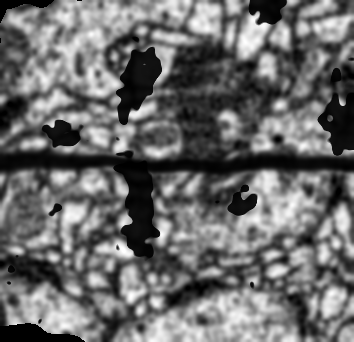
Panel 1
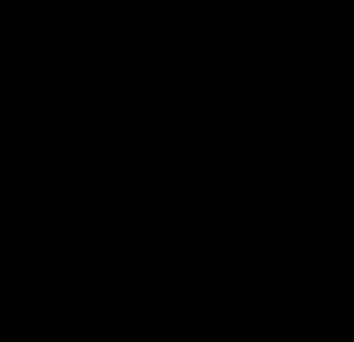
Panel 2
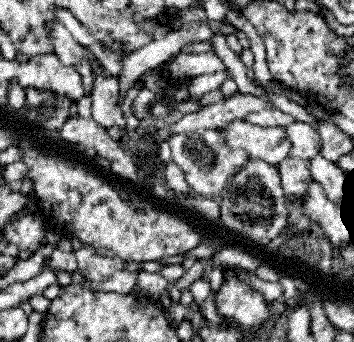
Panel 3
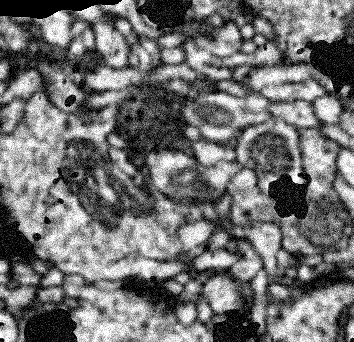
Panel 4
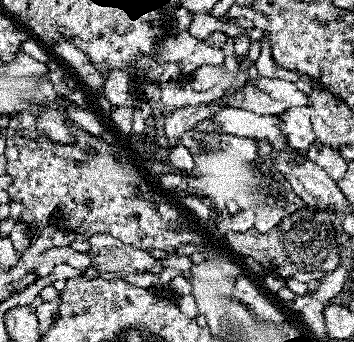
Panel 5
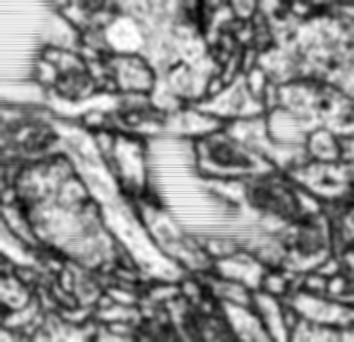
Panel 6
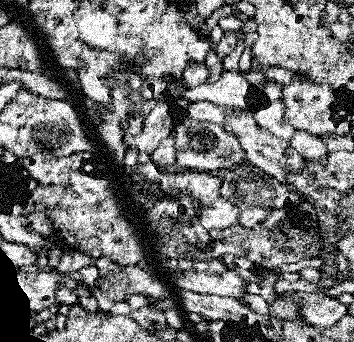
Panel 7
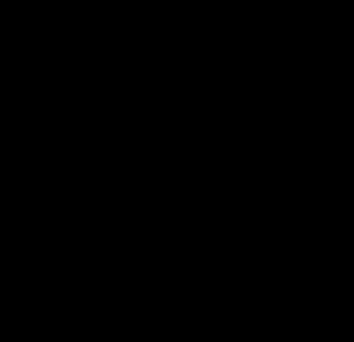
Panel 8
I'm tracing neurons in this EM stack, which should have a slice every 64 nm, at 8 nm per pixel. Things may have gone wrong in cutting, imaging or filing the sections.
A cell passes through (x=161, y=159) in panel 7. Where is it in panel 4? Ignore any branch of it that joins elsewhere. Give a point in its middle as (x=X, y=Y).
(x=208, y=154)

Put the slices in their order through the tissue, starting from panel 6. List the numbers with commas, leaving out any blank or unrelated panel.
6, 7, 5, 3, 4, 1

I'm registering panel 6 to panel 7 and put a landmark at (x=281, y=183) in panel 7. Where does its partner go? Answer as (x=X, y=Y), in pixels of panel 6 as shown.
(x=300, y=188)

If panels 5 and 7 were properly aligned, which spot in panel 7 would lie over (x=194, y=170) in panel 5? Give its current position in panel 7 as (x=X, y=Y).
(x=176, y=164)

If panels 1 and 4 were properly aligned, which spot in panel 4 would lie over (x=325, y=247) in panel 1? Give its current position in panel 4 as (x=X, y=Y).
(x=12, y=268)

